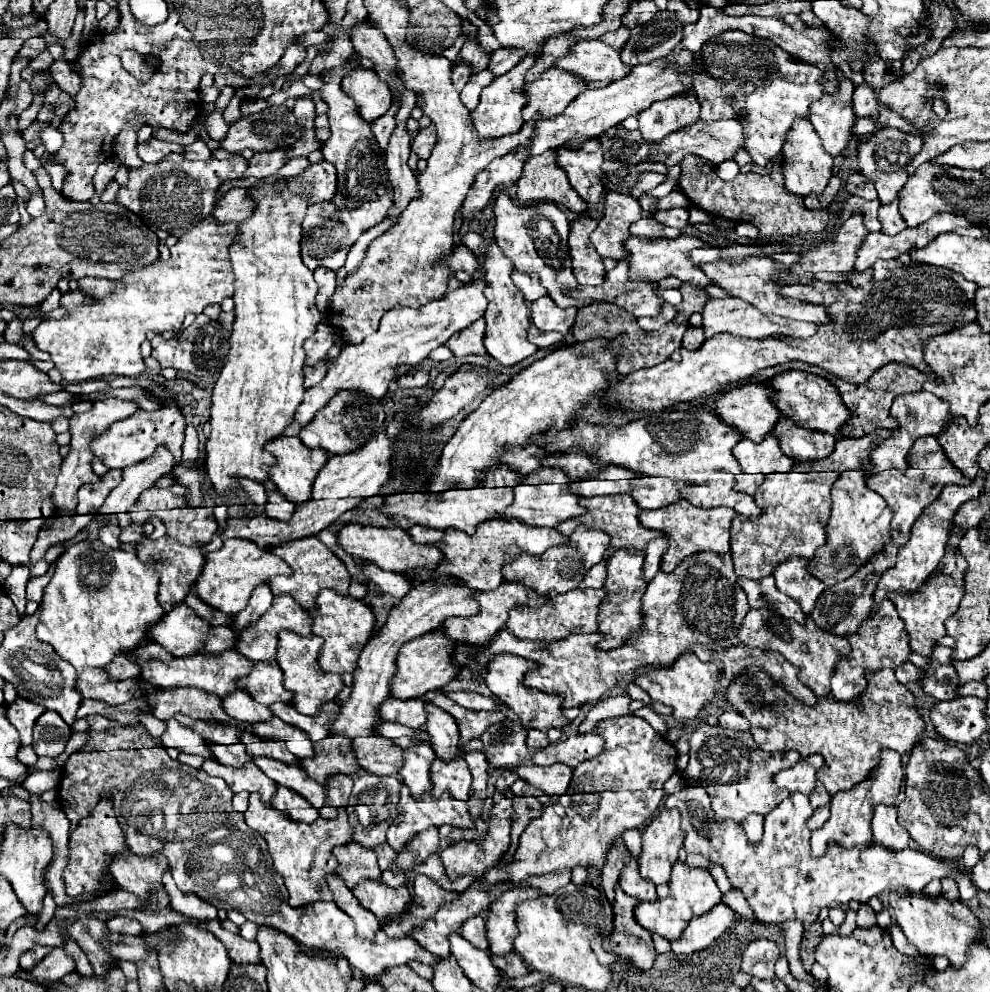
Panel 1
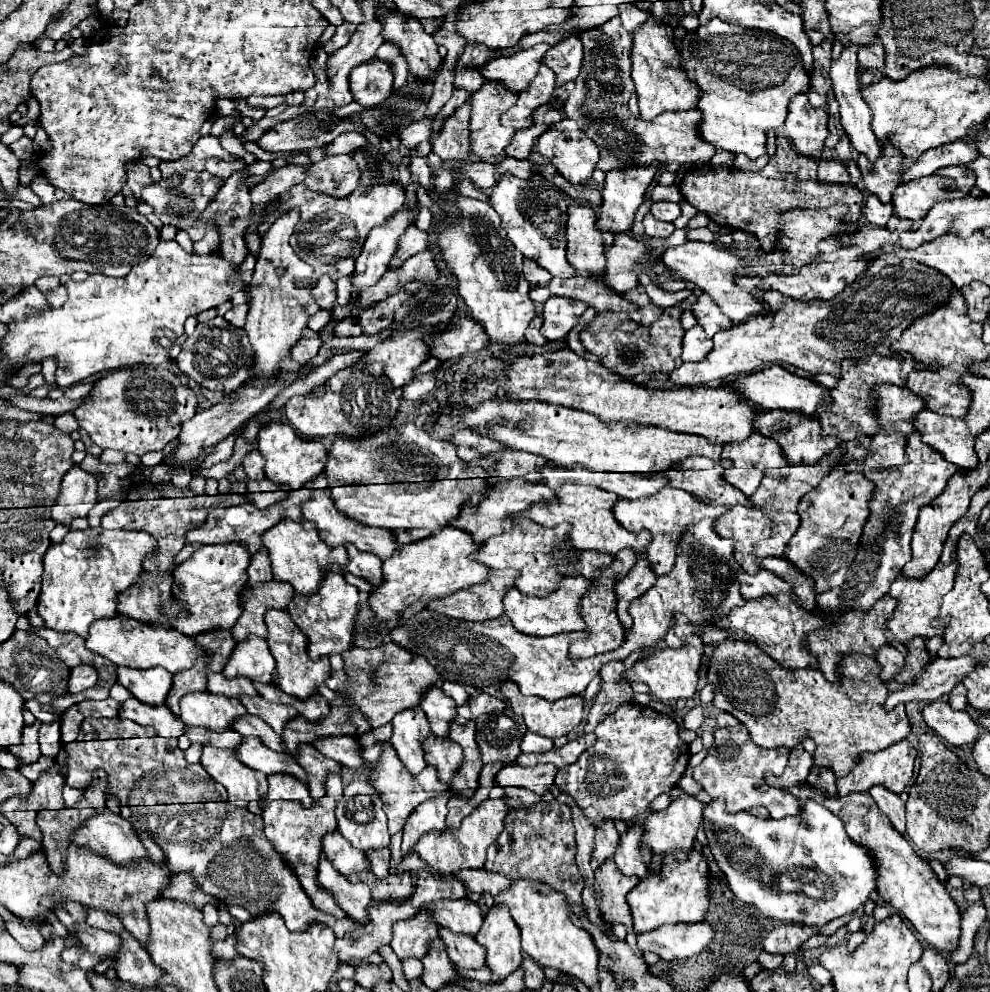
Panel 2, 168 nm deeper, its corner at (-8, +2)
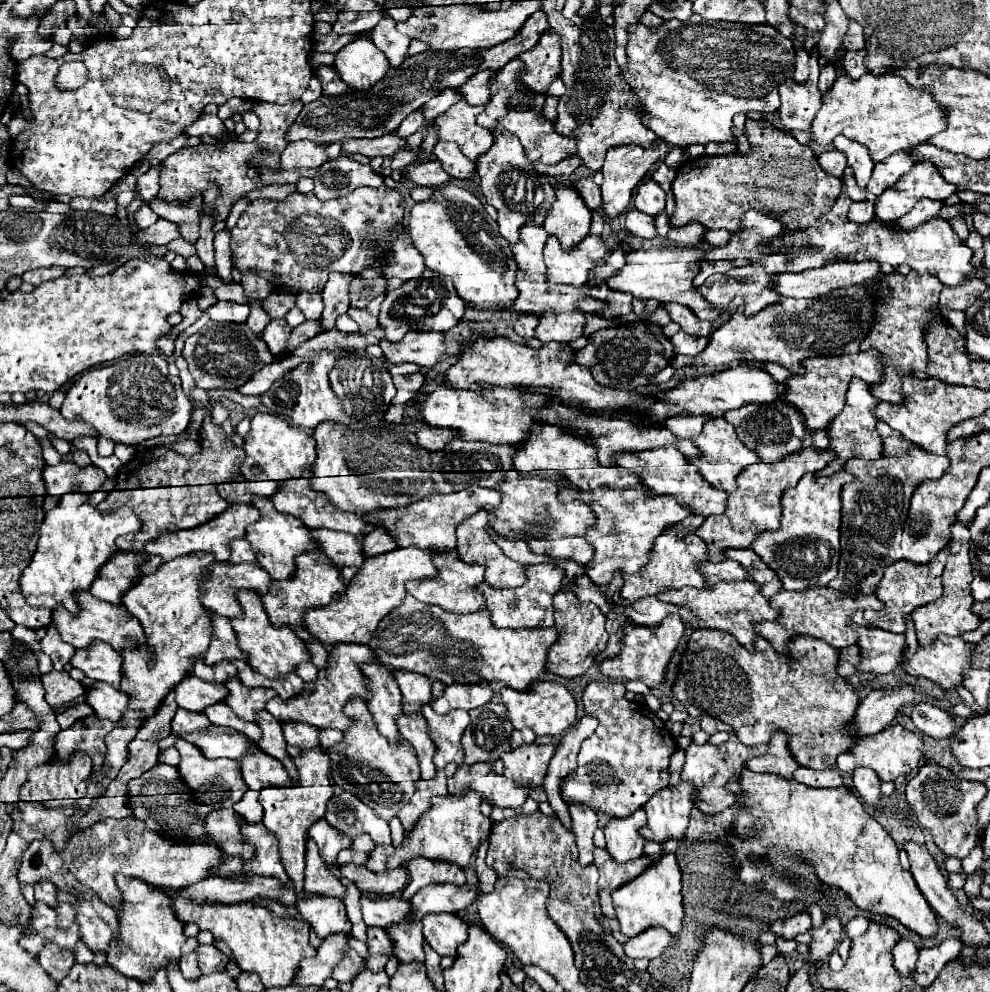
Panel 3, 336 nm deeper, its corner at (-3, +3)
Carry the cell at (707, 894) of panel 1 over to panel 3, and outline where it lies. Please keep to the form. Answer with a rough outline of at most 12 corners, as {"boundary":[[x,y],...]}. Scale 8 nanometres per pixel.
{"boundary":[[665,854],[613,896],[621,932],[677,934],[685,918],[677,856]]}

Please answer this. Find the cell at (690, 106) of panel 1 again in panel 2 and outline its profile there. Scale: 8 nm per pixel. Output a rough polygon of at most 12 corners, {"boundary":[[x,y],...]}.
{"boundary":[[652,15],[632,33],[640,115],[694,109],[672,29]]}

